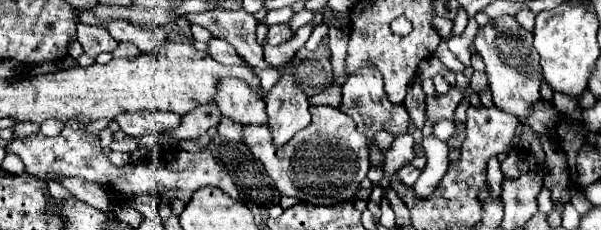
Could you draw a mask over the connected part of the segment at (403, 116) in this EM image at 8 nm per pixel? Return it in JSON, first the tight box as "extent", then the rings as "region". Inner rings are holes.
{"extent":[342,66,408,164],"region":[[[362,66],[356,74],[348,76],[344,86],[342,86],[342,92],[344,92],[344,98],[342,98],[342,110],[344,114],[352,116],[358,130],[368,136],[368,146],[370,146],[370,162],[372,164],[382,164],[384,162],[384,154],[374,146],[374,132],[376,130],[388,130],[390,134],[398,136],[398,134],[404,134],[406,128],[408,128],[408,112],[402,104],[392,104],[388,98],[386,98],[386,92],[384,92],[384,86],[382,86],[382,76],[378,72],[376,66]],[[364,120],[372,120],[372,126],[366,126],[364,128]]]}

